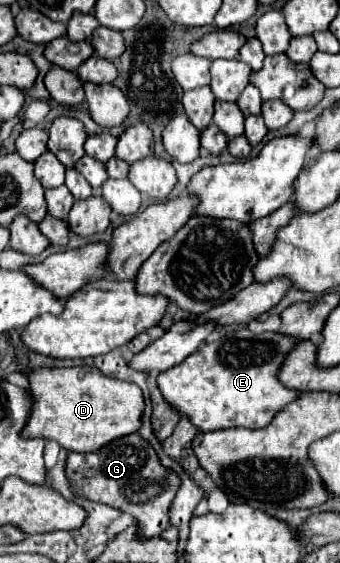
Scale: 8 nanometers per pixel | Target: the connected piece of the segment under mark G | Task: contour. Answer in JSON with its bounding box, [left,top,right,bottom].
[65,433,179,537]

